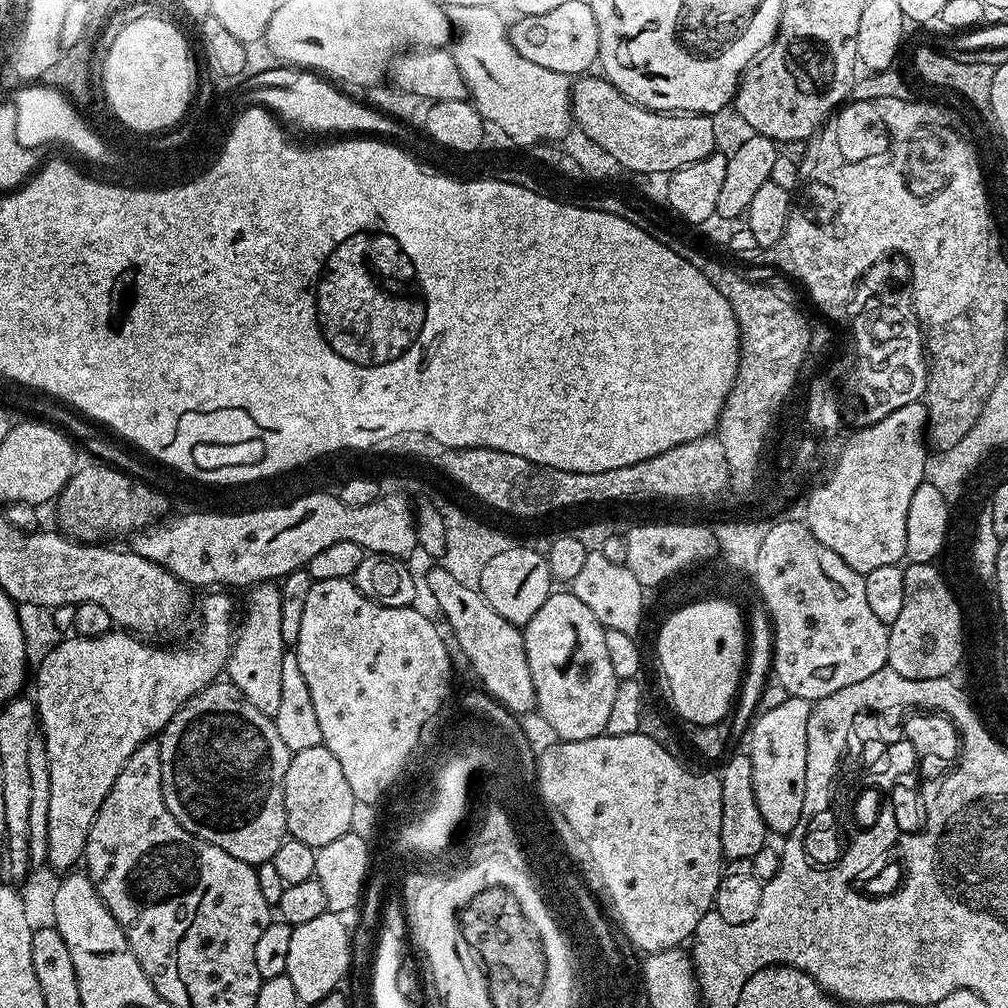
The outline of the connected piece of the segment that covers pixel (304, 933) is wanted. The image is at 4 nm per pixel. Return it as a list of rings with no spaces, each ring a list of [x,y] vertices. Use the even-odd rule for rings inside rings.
[[[324,912],[311,922],[293,927],[290,934],[290,954],[286,957],[286,975],[294,982],[301,1005],[313,1006],[322,998],[341,987],[340,979],[347,974],[352,963],[352,936],[335,912]]]

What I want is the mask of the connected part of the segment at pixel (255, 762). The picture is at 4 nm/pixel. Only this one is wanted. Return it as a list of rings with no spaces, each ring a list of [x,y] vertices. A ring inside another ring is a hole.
[[[213,682],[197,696],[190,697],[159,733],[162,794],[170,814],[174,814],[190,834],[218,846],[218,850],[226,850],[230,858],[259,866],[278,854],[278,846],[282,846],[288,836],[284,775],[293,753],[278,735],[273,717],[262,714],[258,706],[250,706],[232,683],[220,683]]]

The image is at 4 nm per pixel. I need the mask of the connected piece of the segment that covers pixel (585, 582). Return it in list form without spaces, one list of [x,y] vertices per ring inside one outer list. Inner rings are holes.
[[[599,550],[589,551],[578,576],[570,583],[570,591],[598,618],[606,630],[622,630],[622,634],[636,636],[639,633],[640,619],[644,616],[644,595],[646,589],[634,578],[627,564],[617,564],[604,558]]]

